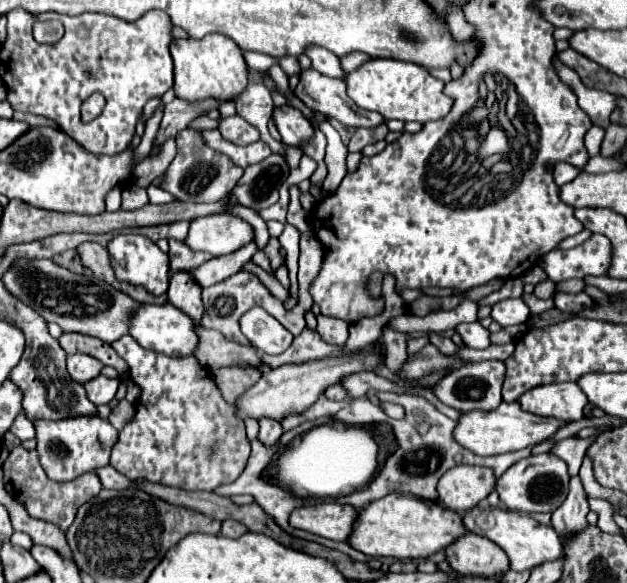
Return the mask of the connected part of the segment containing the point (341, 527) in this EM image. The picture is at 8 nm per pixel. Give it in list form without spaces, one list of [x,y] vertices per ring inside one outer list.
[[[320,502],[316,506],[304,506],[290,514],[290,524],[294,528],[312,532],[330,540],[348,540],[354,520],[358,520],[360,510],[350,504]]]

